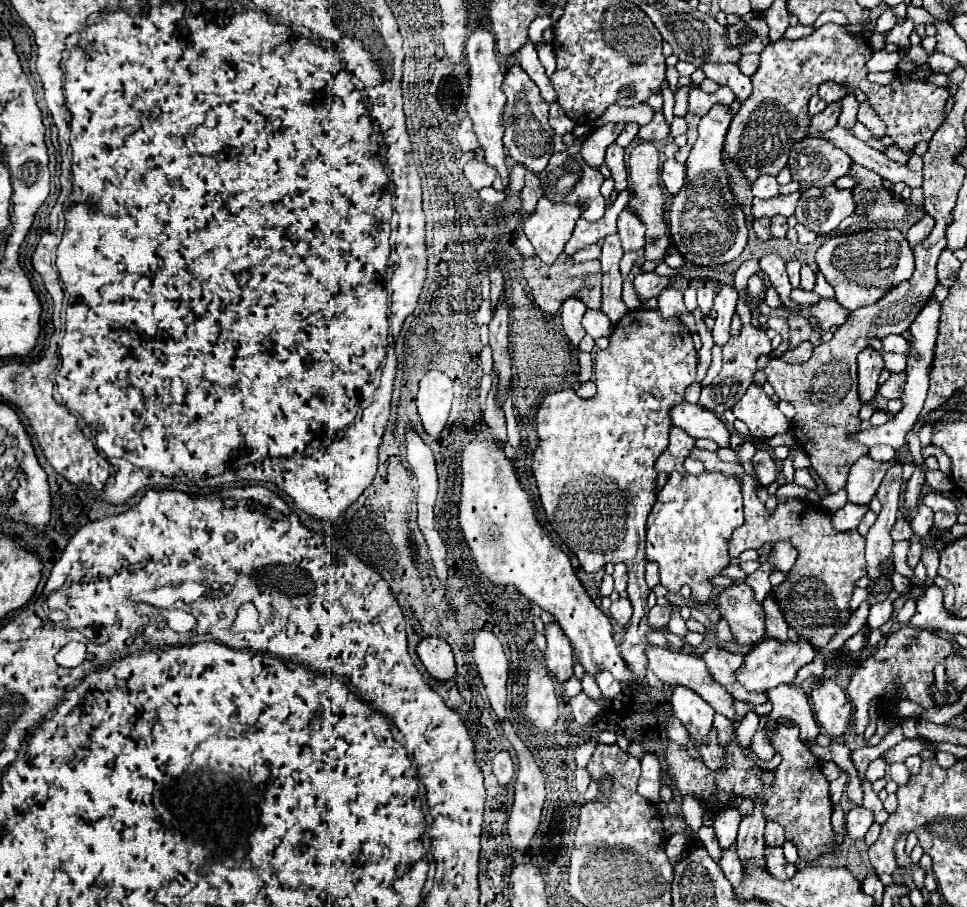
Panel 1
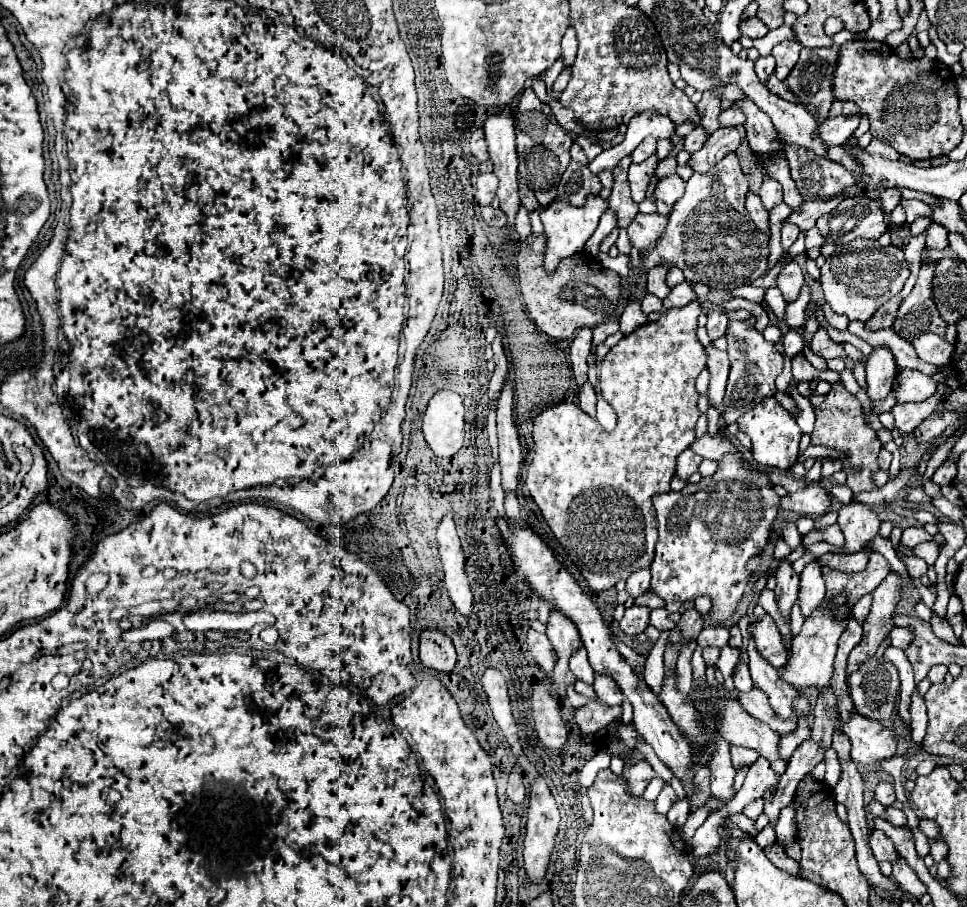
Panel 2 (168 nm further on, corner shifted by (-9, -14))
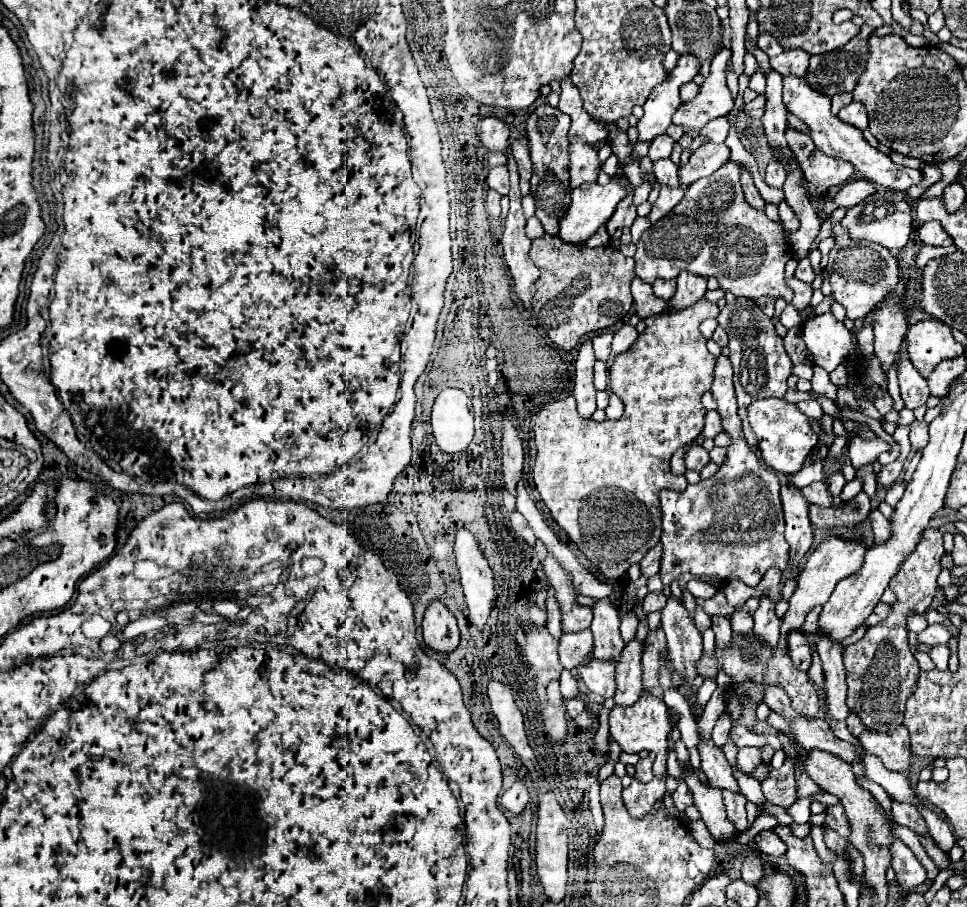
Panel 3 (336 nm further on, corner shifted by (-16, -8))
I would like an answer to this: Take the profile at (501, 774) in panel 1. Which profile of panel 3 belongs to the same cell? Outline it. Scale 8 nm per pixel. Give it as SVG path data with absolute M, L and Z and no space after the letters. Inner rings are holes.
M518 780L510 790L506 790L506 792L502 794L500 804L502 804L504 810L508 810L508 812L512 812L514 816L518 816L518 814L524 810L528 798L530 798L530 796L528 796L528 790L526 790L526 784L524 784L522 780Z

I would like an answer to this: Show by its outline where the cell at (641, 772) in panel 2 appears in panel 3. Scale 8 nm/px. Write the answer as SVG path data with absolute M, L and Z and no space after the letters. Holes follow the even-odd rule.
M654 776L654 780L646 784L632 780L632 784L622 790L622 800L632 818L644 818L652 810L654 802L664 796L664 792L666 788L662 778Z

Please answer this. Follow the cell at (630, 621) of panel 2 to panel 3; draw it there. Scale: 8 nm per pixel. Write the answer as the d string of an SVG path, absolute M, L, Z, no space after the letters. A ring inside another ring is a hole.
M650 592L646 598L644 598L644 612L650 614L650 612L660 612L664 608L664 602L666 602L666 596L664 592Z

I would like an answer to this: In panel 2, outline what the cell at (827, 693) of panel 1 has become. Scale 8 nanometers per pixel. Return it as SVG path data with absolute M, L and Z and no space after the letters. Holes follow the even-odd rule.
M855 710L849 722L841 722L841 732L851 742L851 758L861 764L873 764L881 758L895 756L897 740L893 732L879 722L873 722Z

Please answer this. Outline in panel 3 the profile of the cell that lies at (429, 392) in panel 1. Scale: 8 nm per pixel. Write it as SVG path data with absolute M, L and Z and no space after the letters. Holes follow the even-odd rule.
M458 388L438 394L432 408L432 432L442 452L464 452L474 436L474 412L470 398Z

